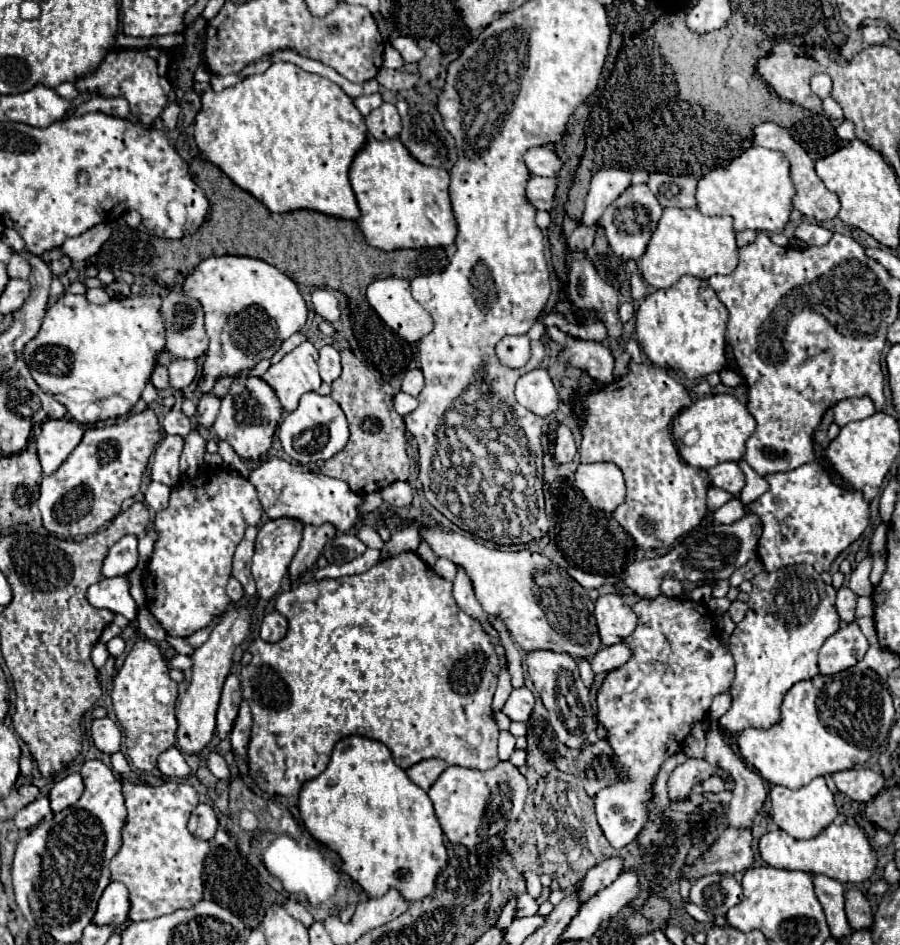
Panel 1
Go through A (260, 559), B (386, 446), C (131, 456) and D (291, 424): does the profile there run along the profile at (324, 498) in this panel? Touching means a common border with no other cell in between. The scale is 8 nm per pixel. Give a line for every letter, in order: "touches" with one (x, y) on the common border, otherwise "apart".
A: touches (289, 517)
B: touches (341, 480)
C: apart
D: touches (296, 462)

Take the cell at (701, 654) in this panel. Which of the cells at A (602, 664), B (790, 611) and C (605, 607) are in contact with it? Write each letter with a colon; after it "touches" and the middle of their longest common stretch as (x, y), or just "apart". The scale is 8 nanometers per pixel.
A: touches (626, 661)
B: touches (733, 663)
C: touches (636, 623)

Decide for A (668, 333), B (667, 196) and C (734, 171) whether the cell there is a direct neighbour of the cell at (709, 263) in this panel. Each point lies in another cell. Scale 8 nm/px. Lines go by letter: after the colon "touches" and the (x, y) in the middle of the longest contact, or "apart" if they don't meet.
A: touches (680, 277)
B: touches (679, 207)
C: touches (718, 215)

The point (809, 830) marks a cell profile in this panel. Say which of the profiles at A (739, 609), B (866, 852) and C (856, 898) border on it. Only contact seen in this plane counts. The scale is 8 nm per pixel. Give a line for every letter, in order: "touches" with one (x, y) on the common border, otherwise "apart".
A: apart
B: touches (799, 838)
C: apart

